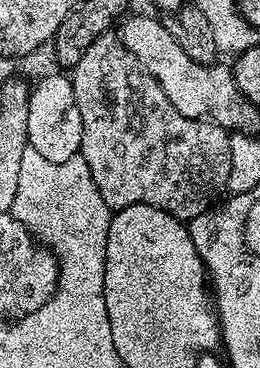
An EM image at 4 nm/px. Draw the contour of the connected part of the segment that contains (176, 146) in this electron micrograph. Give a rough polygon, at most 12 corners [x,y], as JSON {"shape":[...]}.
{"shape":[[116,32],[72,66],[79,156],[110,211],[187,223],[231,175]]}

